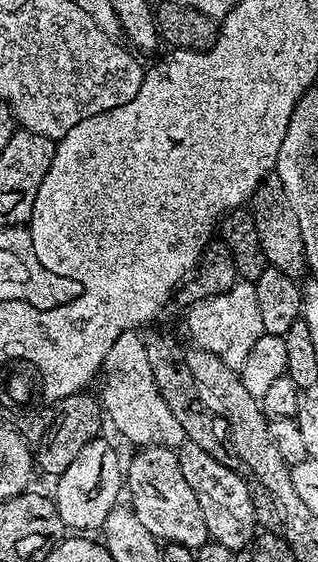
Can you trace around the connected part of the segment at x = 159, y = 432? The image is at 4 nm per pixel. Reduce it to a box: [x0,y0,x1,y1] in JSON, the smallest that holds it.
[99,332,186,448]

